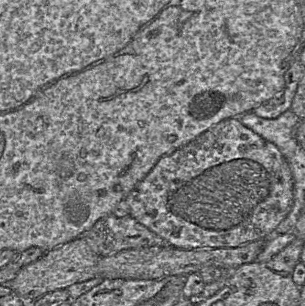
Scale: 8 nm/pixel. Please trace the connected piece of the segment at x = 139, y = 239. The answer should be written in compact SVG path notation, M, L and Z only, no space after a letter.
M114 214L105 216L82 236L87 239L92 250L100 257L132 248L166 244L163 238L130 215L125 217L116 217Z

